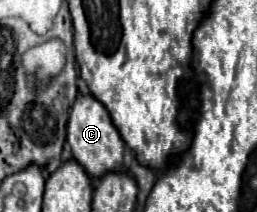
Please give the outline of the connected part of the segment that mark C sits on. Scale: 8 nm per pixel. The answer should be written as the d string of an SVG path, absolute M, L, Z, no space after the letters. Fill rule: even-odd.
M78 95L76 103L72 105L70 119L68 119L68 143L72 147L72 157L78 161L88 177L98 177L102 171L122 171L122 157L124 157L124 141L118 135L118 129L112 125L108 111L100 101L94 97Z

